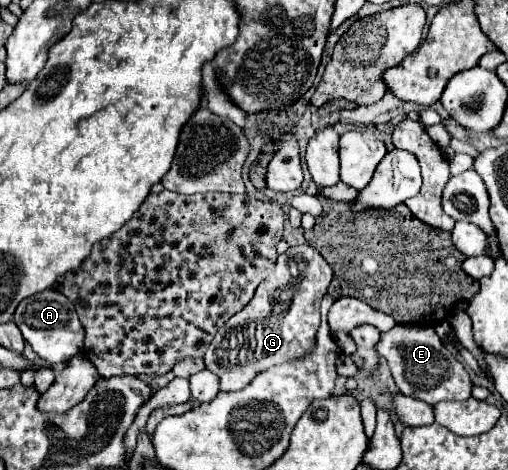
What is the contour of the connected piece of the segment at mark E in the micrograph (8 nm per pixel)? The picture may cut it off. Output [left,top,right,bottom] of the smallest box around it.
[375,325,471,405]

